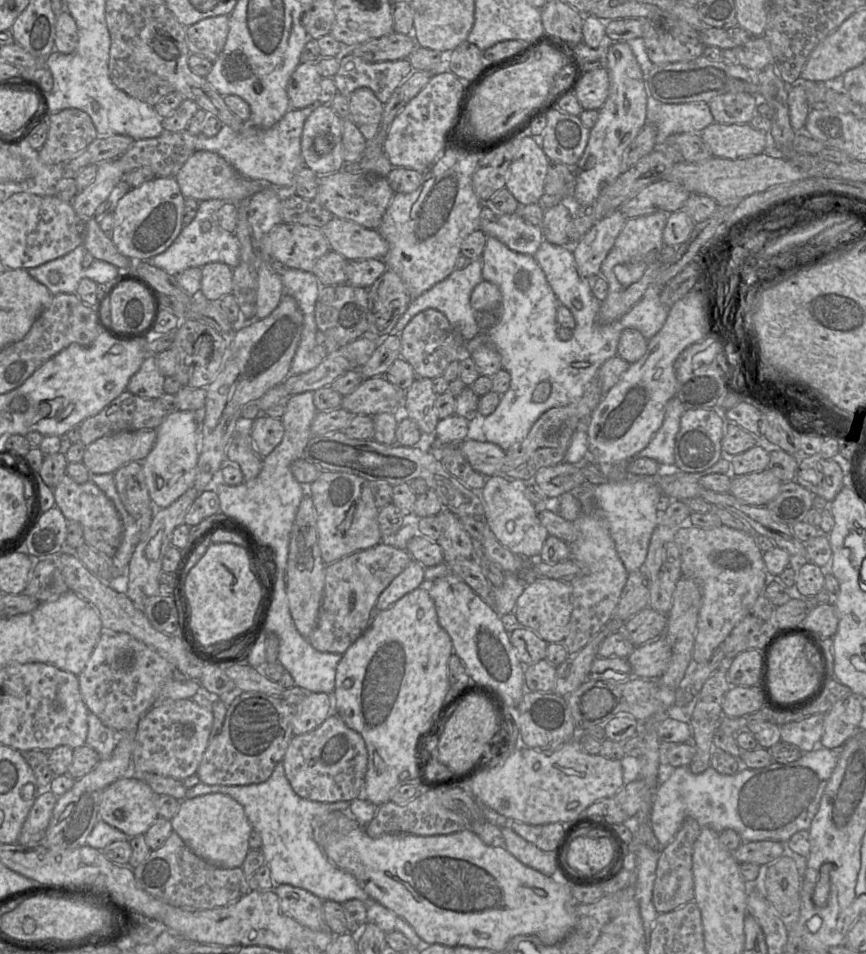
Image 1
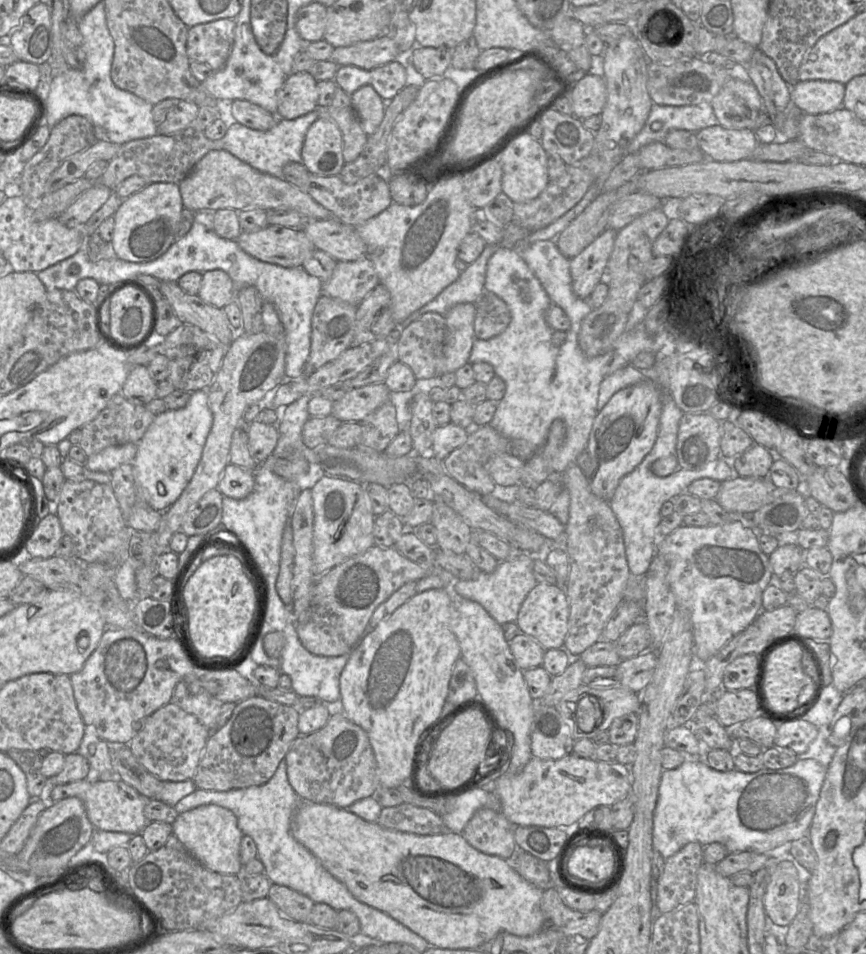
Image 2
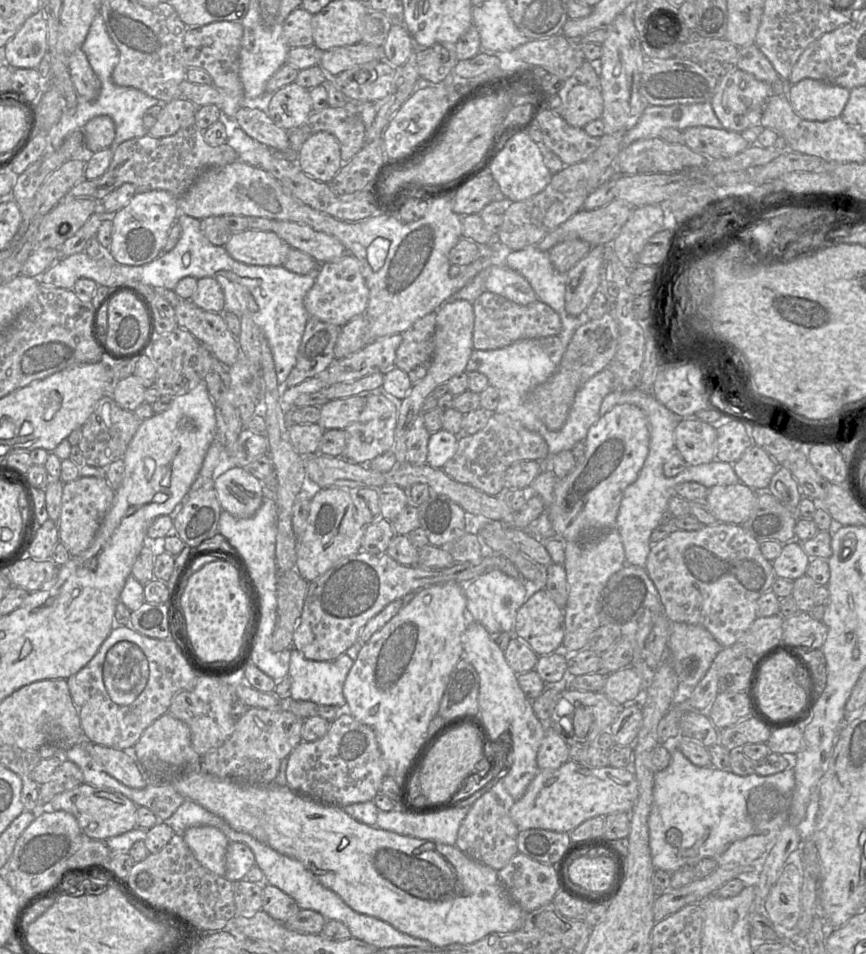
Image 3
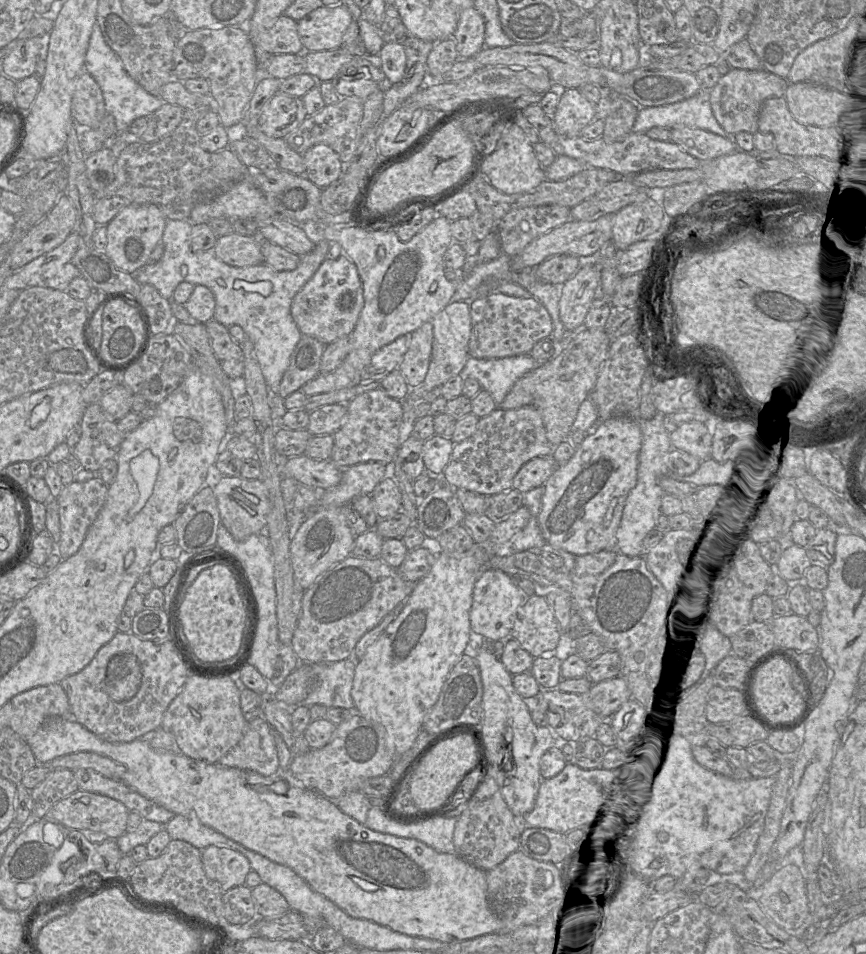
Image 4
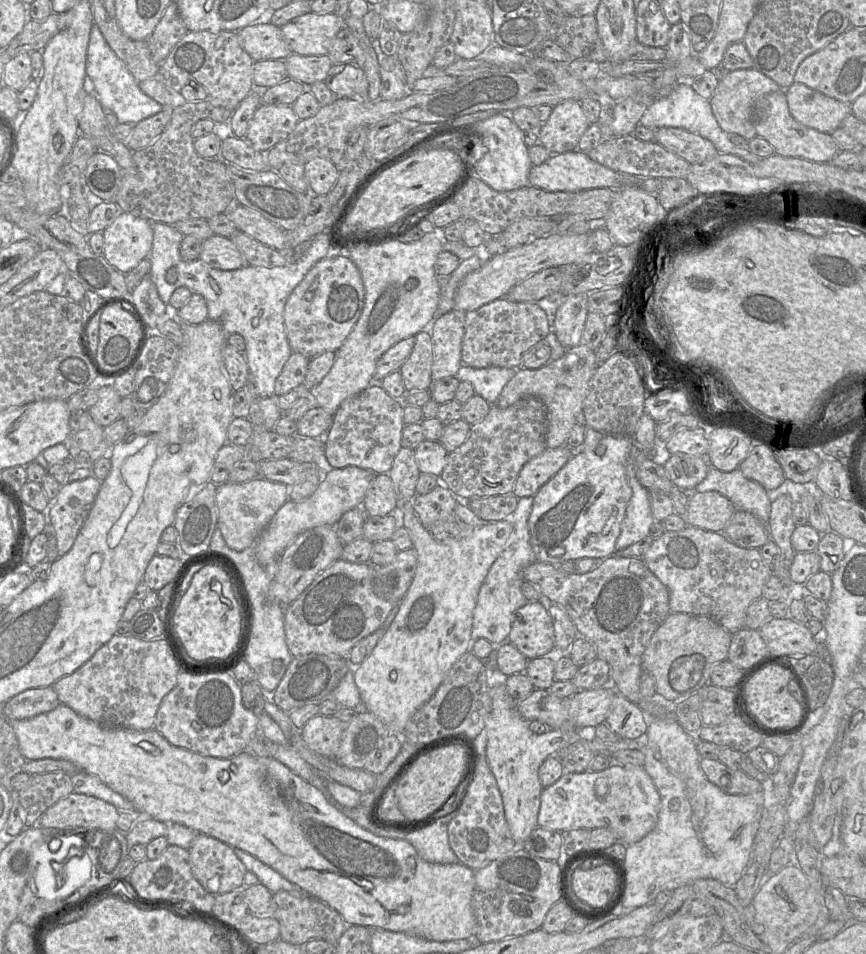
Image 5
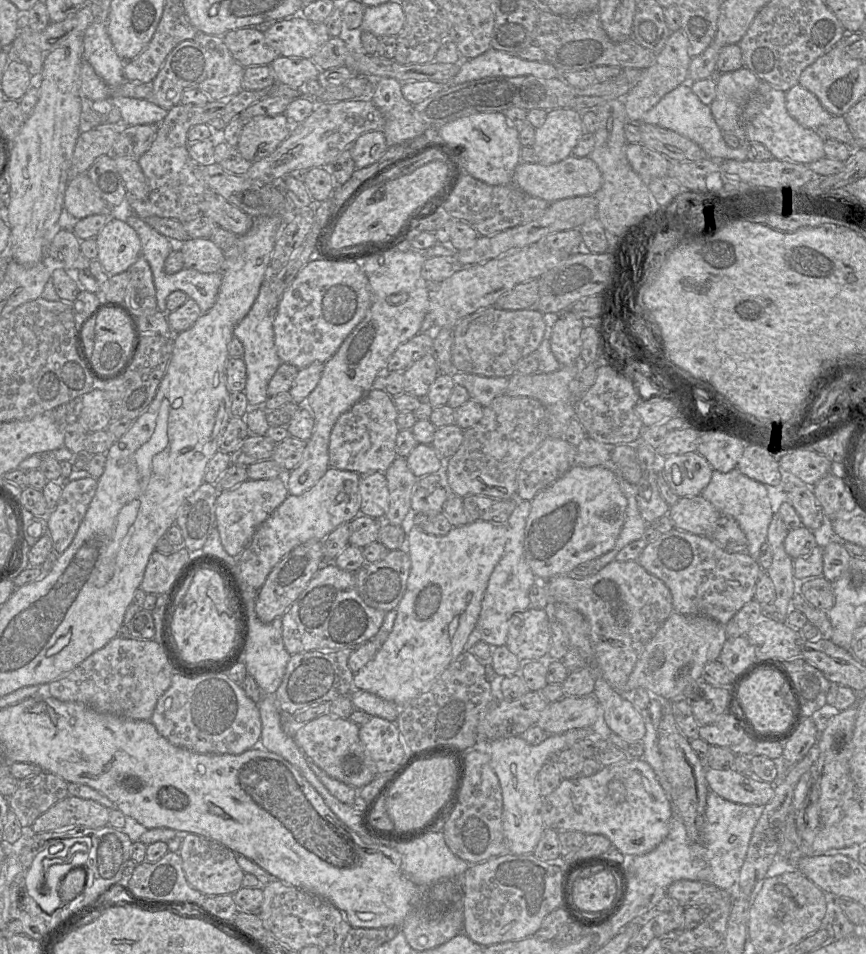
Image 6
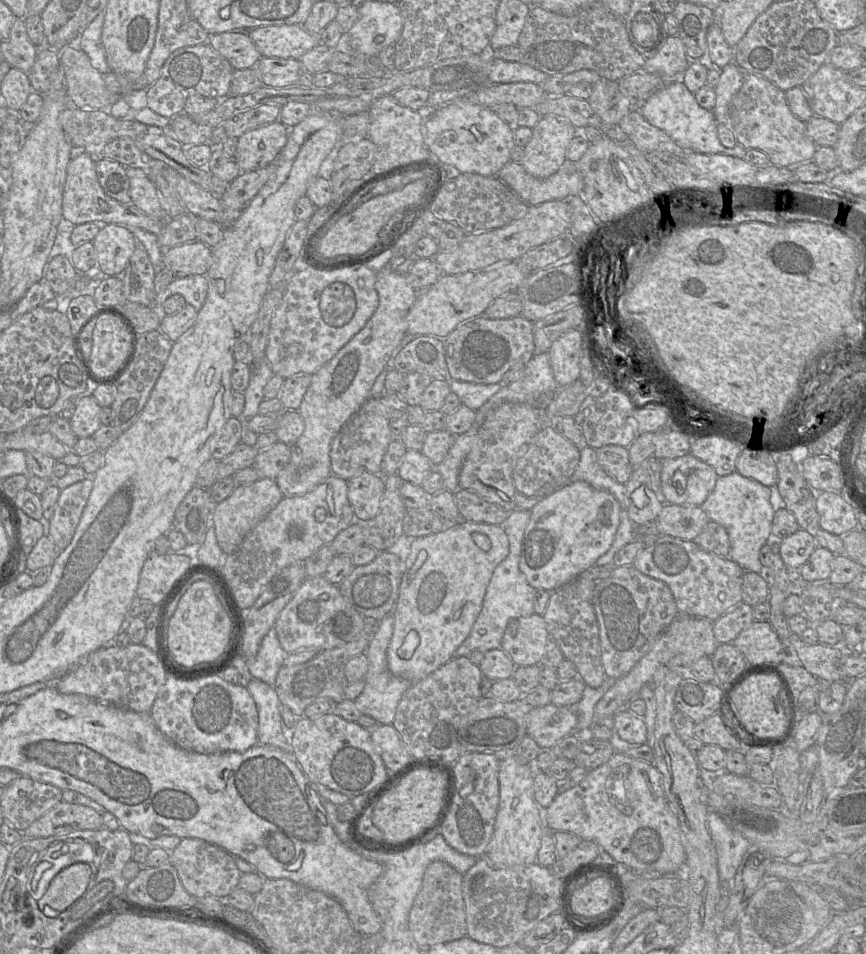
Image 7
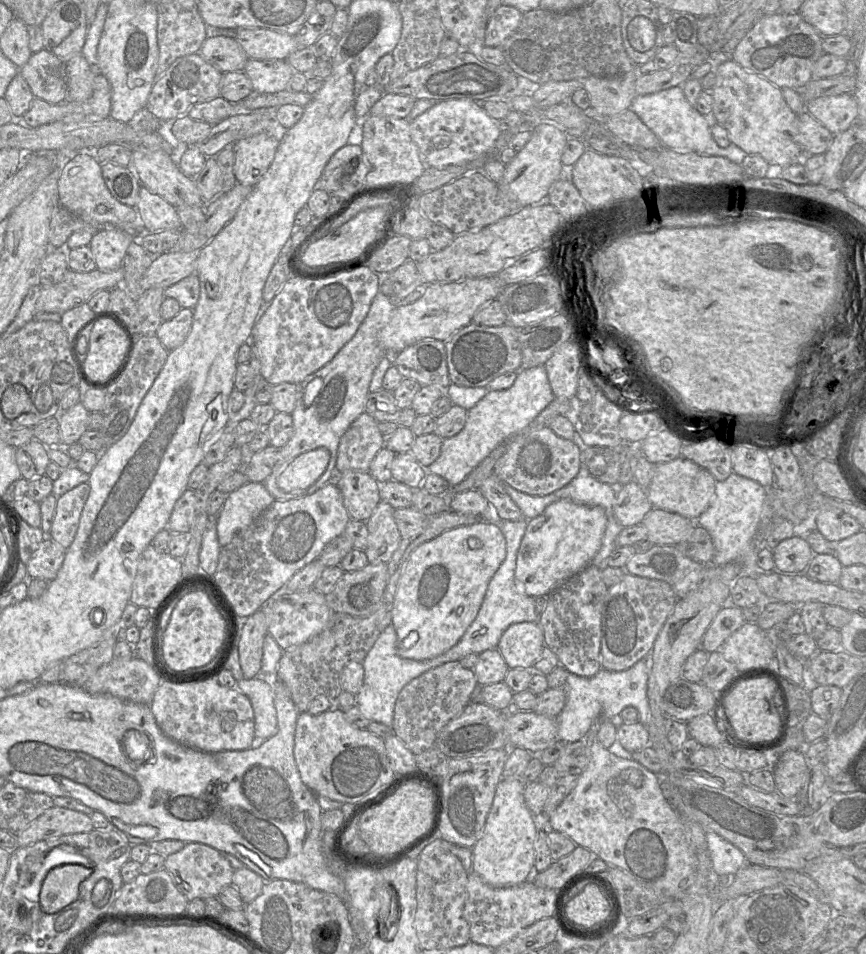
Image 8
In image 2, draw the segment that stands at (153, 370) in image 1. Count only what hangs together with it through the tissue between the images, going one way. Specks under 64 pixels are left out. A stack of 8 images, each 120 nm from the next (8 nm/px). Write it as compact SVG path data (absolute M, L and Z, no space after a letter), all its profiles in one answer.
M137 365L131 367L121 394L130 402L138 405L146 405L156 397L158 383L154 381L147 366Z

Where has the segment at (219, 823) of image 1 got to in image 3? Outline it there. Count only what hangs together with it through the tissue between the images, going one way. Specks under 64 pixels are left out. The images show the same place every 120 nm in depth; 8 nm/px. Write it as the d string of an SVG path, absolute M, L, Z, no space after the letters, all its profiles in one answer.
M212 826L191 827L183 838L203 867L217 876L225 876L226 851L231 842L221 830Z

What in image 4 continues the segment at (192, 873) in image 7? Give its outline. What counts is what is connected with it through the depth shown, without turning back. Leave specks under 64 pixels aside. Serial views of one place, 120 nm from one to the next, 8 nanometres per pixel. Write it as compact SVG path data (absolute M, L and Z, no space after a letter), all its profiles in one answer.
M210 845L202 850L201 857L206 876L218 882L223 892L245 885L251 865L240 852L228 847Z

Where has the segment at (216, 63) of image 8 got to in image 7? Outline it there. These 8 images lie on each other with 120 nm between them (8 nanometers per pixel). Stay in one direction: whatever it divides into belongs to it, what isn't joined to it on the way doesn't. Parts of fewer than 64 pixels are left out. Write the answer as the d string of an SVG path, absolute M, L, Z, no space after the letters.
M249 31L210 35L207 42L226 58L235 70L255 67L262 58L249 36Z

